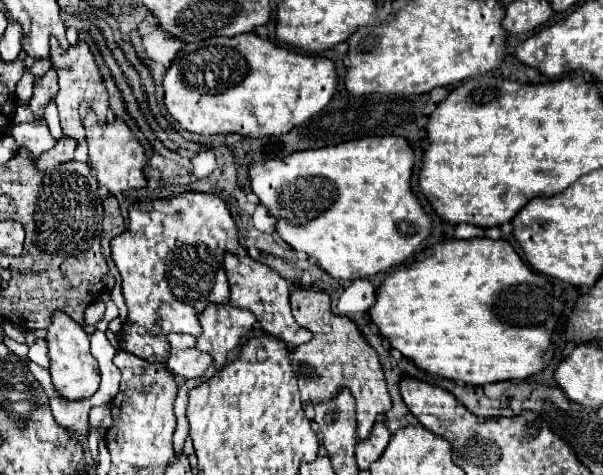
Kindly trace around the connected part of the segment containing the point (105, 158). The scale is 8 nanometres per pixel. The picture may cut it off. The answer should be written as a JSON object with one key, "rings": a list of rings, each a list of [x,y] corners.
{"rings":[[[82,103],[82,107],[80,107],[80,119],[86,129],[86,141],[88,141],[88,149],[90,149],[90,167],[94,171],[98,183],[102,187],[106,187],[110,191],[110,195],[118,195],[128,189],[146,187],[146,177],[142,171],[148,165],[148,159],[144,155],[144,147],[134,139],[130,127],[120,119],[116,119],[110,125],[108,123],[98,125],[94,111],[90,107],[86,107],[86,103]]]}

